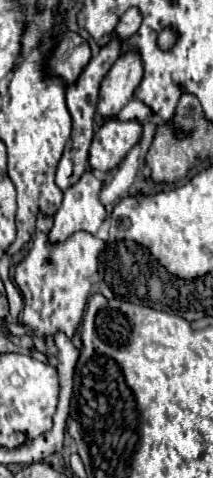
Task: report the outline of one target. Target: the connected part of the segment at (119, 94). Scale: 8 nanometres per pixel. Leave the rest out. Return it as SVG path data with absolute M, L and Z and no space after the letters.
M137 50L123 52L101 82L97 110L105 118L113 118L133 98L143 76L143 62Z

